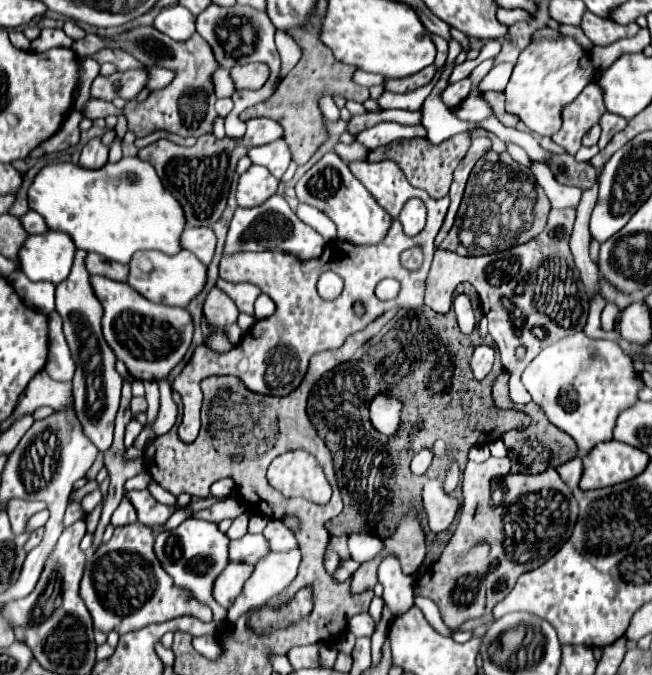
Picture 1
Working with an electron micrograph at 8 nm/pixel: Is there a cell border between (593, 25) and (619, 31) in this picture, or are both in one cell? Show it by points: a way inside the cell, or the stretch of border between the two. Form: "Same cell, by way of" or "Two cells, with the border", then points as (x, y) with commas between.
Same cell, by way of (607, 25)

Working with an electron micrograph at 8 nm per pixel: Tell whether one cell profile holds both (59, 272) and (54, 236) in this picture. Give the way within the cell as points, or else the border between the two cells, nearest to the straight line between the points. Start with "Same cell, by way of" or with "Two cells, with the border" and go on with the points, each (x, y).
Same cell, by way of (57, 272)

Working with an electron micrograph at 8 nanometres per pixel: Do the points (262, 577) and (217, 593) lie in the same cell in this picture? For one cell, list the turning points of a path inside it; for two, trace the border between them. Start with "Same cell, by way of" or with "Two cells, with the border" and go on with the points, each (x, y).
Two cells, with the border (227, 610), (232, 606), (235, 598), (242, 592), (244, 583), (249, 581), (250, 575), (254, 572), (254, 566)

